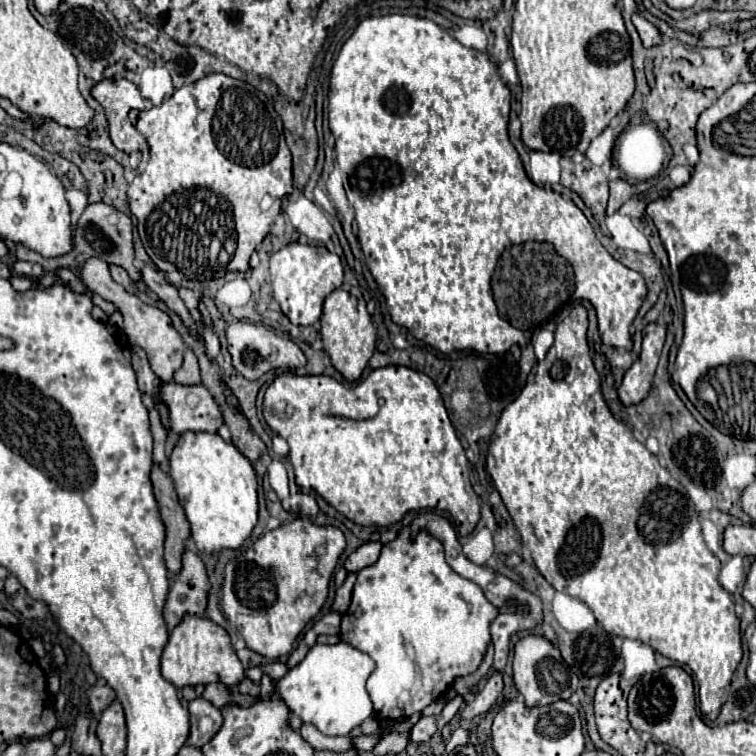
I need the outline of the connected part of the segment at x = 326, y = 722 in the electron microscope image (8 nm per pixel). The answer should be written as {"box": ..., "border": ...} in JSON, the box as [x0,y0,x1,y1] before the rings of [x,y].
{"box":[278,642,374,736],"border":[[[348,642],[316,644],[298,666],[290,668],[288,674],[278,680],[278,690],[288,708],[298,714],[302,722],[314,724],[326,736],[346,736],[352,728],[360,726],[374,714],[366,690],[366,680],[372,670],[374,660]]]}

